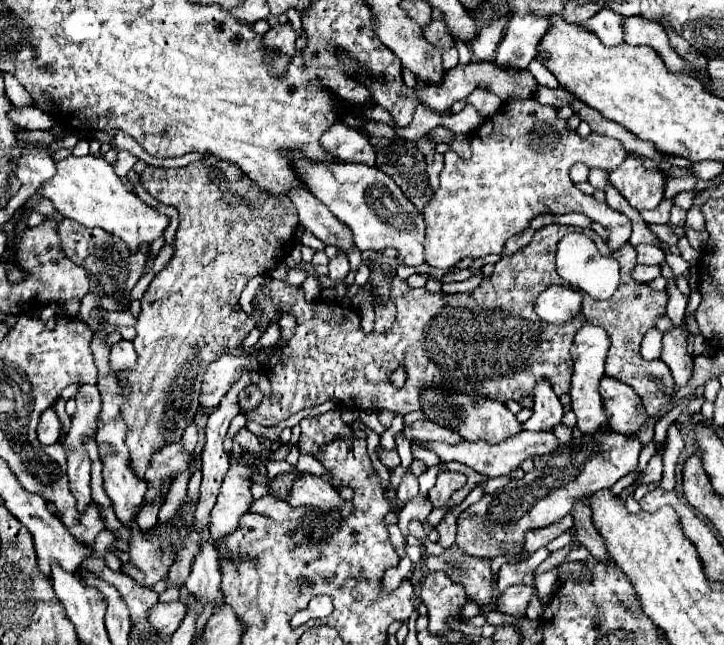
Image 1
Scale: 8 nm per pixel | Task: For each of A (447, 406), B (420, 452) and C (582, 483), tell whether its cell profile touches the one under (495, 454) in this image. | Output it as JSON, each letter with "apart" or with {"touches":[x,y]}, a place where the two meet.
{"A":{"touches":[500,441]},"B":{"touches":[432,451]},"C":{"touches":[548,453]}}

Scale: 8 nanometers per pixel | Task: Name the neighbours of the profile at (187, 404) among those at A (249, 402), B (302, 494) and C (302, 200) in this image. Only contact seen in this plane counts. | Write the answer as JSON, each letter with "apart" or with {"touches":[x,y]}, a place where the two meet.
{"A":"apart","B":"apart","C":{"touches":[295,207]}}

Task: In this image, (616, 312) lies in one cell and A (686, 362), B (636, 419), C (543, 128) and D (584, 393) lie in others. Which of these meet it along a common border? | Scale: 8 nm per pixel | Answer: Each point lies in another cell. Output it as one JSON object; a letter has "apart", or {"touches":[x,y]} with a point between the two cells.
{"A":{"touches":[669,369]},"B":{"touches":[633,389]},"C":{"touches":[619,248]},"D":{"touches":[607,335]}}

